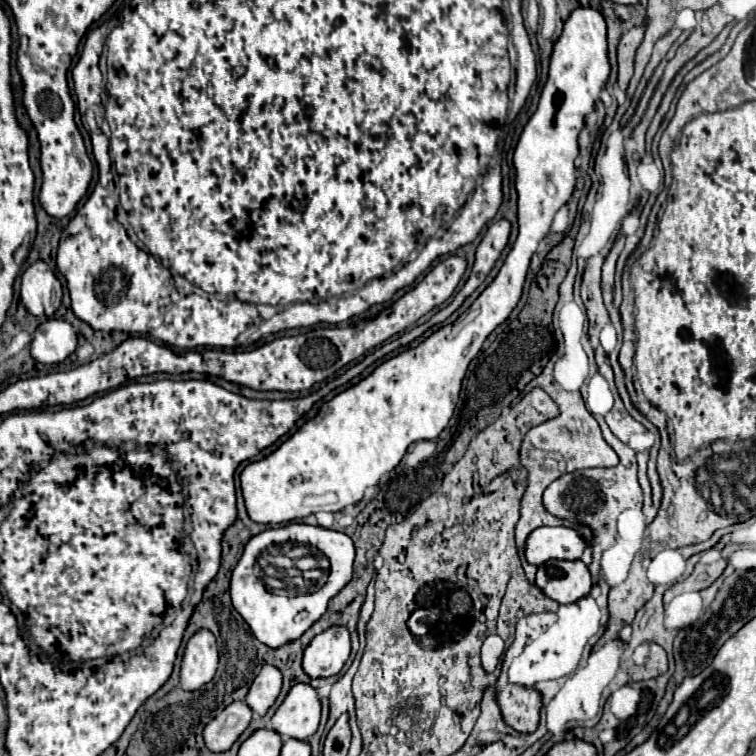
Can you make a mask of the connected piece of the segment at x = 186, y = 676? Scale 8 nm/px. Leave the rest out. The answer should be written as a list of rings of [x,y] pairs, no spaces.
[[[209,631],[195,633],[185,647],[181,663],[181,687],[185,691],[201,689],[201,685],[209,683],[215,677],[217,663],[219,655],[215,637]]]

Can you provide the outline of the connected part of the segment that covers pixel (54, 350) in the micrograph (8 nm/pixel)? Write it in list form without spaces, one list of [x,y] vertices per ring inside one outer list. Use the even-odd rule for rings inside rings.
[[[63,319],[41,323],[31,341],[31,357],[39,363],[61,363],[77,347],[77,331]]]

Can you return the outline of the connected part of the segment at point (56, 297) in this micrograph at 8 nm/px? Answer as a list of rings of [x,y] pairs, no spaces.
[[[45,261],[33,263],[21,277],[21,301],[35,317],[53,317],[61,305],[61,283]]]

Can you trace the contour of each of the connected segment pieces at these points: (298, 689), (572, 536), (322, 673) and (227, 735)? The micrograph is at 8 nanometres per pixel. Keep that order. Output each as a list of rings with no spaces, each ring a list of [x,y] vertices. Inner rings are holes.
[[[295,685],[271,719],[271,729],[283,739],[309,741],[317,733],[321,703],[311,685]]]
[[[539,527],[527,539],[525,557],[533,565],[543,565],[549,559],[575,561],[585,549],[587,541],[573,527]]]
[[[331,627],[317,635],[303,653],[303,671],[311,679],[325,679],[337,675],[351,653],[349,631],[345,627]]]
[[[235,701],[221,711],[203,731],[205,743],[213,753],[229,751],[231,745],[241,737],[241,733],[251,723],[251,709],[243,701]]]

